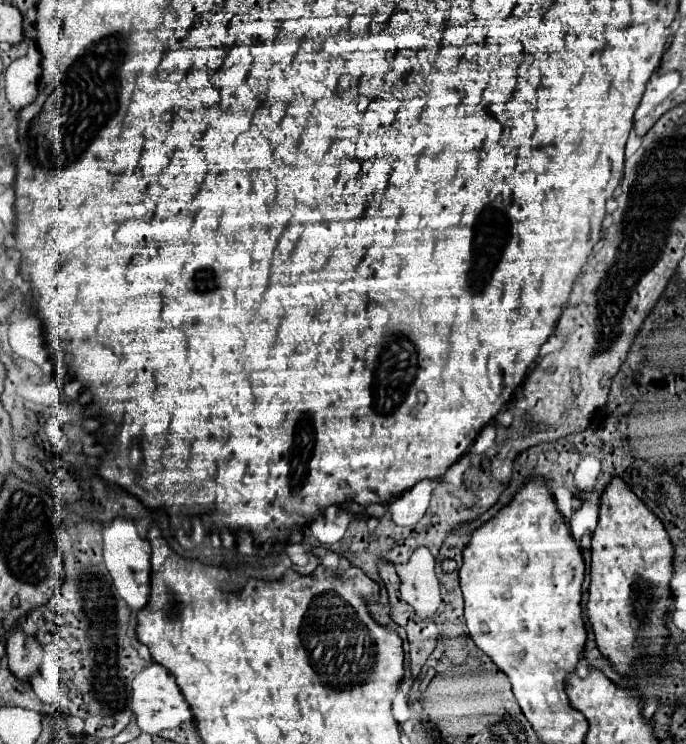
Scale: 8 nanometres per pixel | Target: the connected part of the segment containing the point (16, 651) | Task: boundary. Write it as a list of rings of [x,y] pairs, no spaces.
[[[20,627],[10,631],[8,645],[6,645],[6,659],[8,667],[14,677],[30,683],[32,675],[40,671],[42,665],[42,647],[34,637],[26,637]]]

